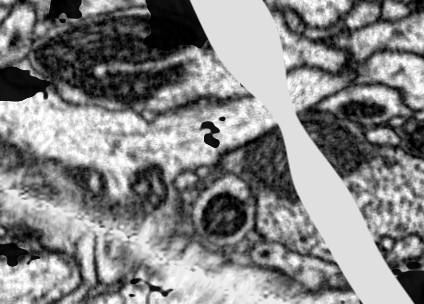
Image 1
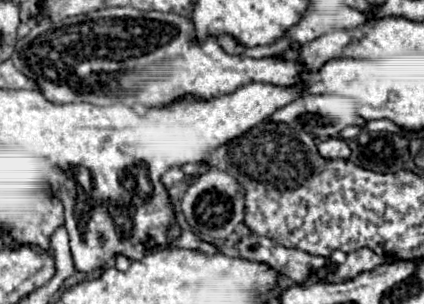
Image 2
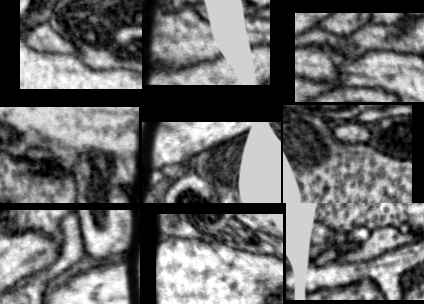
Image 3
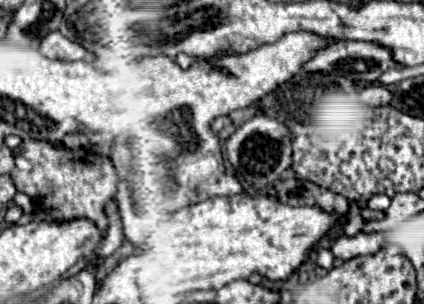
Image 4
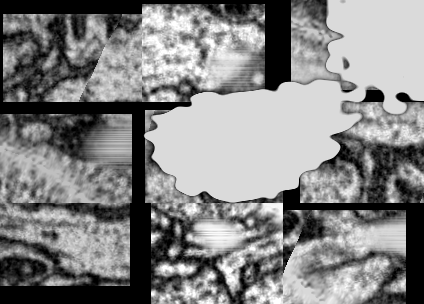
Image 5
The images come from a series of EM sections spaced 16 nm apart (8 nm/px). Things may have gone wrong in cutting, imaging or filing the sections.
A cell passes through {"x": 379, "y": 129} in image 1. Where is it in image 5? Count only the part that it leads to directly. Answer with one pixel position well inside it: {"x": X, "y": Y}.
{"x": 32, "y": 130}

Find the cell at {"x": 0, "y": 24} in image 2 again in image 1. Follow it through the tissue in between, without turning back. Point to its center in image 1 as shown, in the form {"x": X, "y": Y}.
{"x": 15, "y": 38}

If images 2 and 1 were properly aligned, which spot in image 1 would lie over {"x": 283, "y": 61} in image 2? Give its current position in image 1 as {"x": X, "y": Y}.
{"x": 335, "y": 47}

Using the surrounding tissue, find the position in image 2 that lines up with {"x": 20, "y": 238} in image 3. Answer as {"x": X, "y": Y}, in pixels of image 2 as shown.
{"x": 18, "y": 255}

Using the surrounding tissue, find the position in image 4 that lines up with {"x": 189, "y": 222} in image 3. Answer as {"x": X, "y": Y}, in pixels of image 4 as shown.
{"x": 234, "y": 177}

